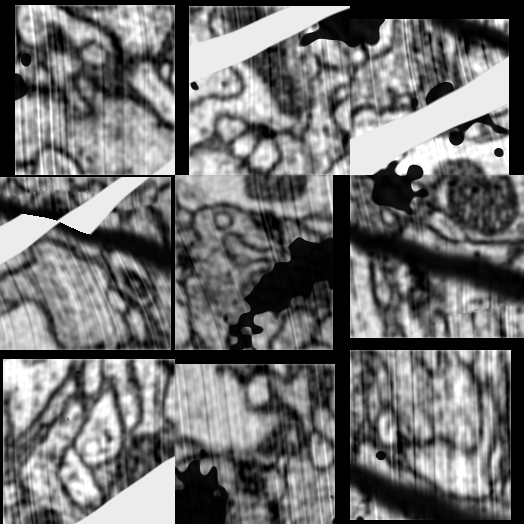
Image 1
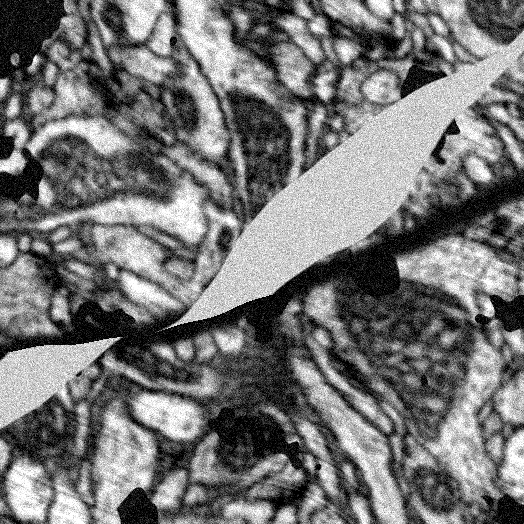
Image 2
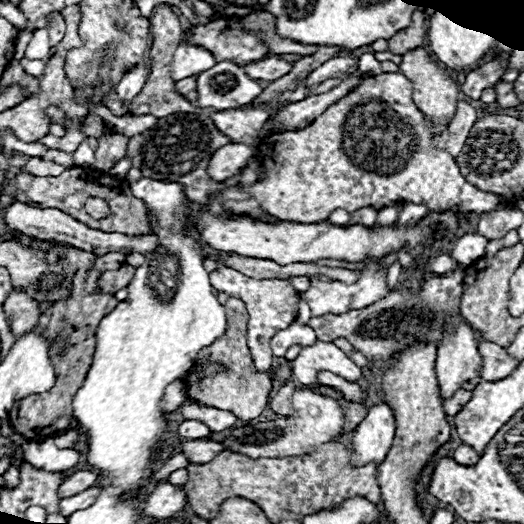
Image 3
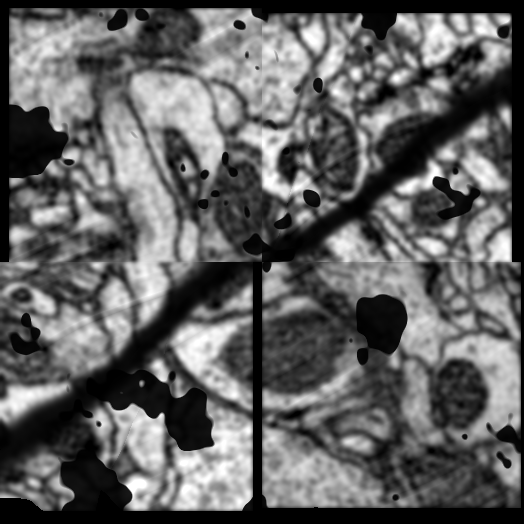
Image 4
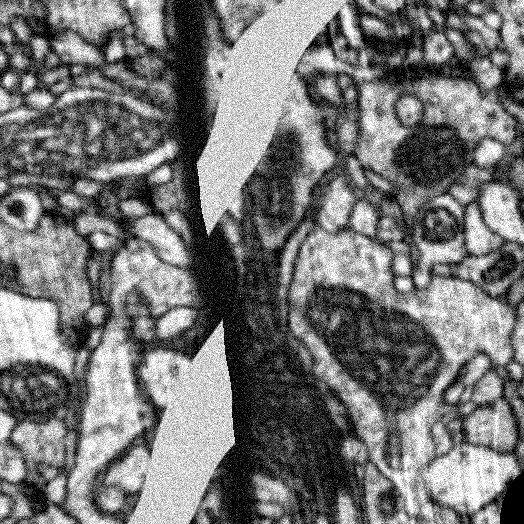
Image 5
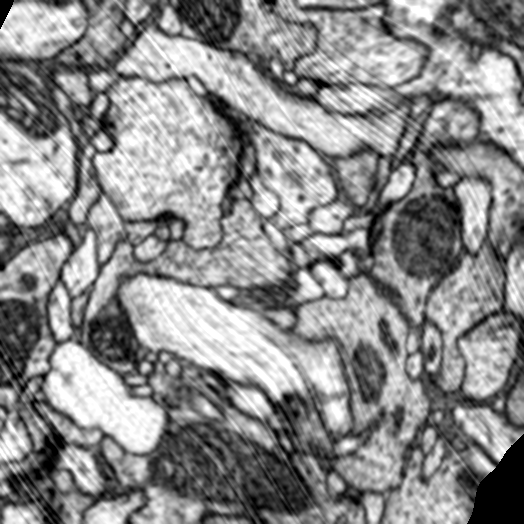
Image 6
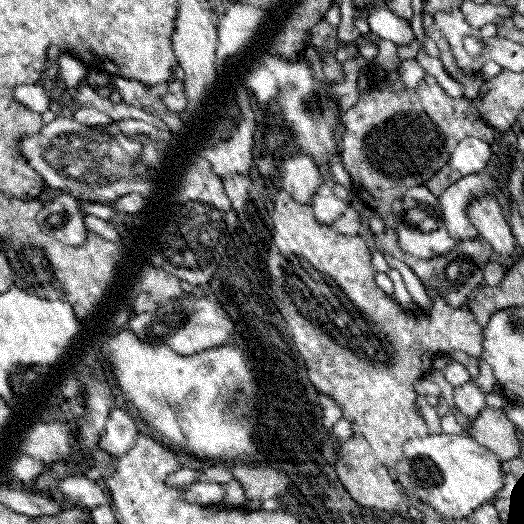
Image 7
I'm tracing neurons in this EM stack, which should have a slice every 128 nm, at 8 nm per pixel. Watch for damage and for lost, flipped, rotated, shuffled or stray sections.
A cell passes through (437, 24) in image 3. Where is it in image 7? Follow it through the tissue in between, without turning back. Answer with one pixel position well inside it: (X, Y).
(450, 473)

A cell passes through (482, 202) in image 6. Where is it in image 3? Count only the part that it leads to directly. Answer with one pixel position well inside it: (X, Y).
(372, 441)

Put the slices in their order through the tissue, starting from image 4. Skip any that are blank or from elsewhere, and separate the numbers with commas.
4, 7, 5, 2, 3, 1, 6

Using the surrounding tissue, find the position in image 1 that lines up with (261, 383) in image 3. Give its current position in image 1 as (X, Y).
(73, 265)

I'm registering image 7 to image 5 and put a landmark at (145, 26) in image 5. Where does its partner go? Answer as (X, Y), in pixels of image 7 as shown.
(194, 68)

